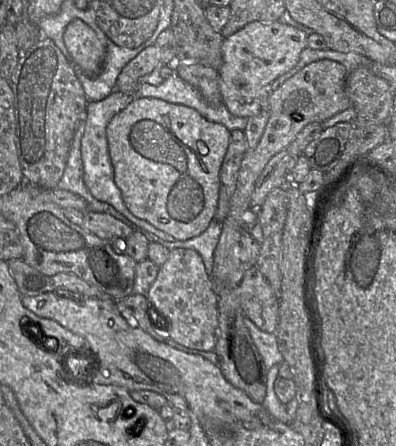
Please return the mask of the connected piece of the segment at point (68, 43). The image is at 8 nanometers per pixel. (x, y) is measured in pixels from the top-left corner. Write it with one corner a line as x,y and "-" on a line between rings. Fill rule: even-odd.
81,20
72,21
65,29
63,40
73,62
87,75
96,76
101,71
106,53
106,43

